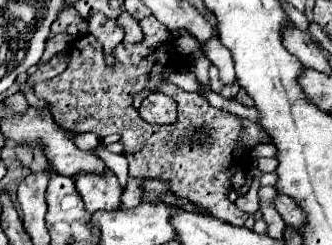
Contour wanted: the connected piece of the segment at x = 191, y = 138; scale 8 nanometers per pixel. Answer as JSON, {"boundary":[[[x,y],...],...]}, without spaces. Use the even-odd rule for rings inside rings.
{"boundary":[[[155,16],[143,18],[139,24],[145,40],[141,44],[121,42],[113,52],[113,66],[105,64],[103,48],[93,34],[81,36],[73,44],[67,70],[51,80],[35,84],[35,94],[53,108],[53,120],[57,120],[65,130],[107,136],[111,134],[111,126],[117,126],[115,132],[121,134],[121,144],[125,146],[125,156],[129,160],[129,180],[121,196],[123,208],[135,208],[141,202],[143,180],[163,180],[169,182],[169,190],[173,194],[197,202],[211,210],[215,218],[225,222],[245,222],[249,214],[241,212],[227,200],[227,192],[231,190],[231,152],[241,136],[239,118],[209,106],[197,92],[185,92],[173,84],[163,84],[161,78],[177,72],[183,66],[183,58],[177,56],[175,48],[167,40],[169,30],[161,26]],[[145,86],[159,86],[159,92],[177,102],[179,118],[175,124],[151,126],[141,120],[139,112],[133,108],[133,96]]]}

